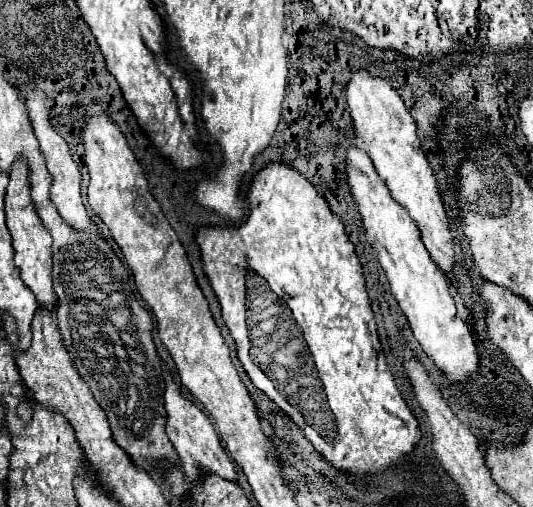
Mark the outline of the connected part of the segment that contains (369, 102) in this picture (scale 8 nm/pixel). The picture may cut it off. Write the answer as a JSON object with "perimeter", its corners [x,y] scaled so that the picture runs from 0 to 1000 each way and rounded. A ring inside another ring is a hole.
{"perimeter":[[[660,140],[649,172],[649,199],[664,239],[664,258],[679,278],[690,310],[698,314],[709,345],[724,357],[735,389],[762,408],[769,428],[784,440],[792,475],[833,542],[852,542],[852,467],[844,460],[844,428],[826,385],[818,345],[792,298],[780,266],[780,243],[765,223],[750,187],[720,156],[698,152],[690,140]]]}

